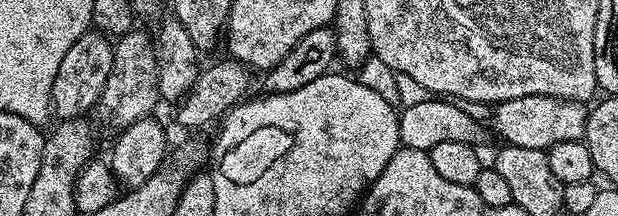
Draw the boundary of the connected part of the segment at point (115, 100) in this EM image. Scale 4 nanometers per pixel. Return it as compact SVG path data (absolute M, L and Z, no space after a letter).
M135 27L124 37L118 38L114 46L113 67L97 109L107 116L109 124L116 125L116 130L122 131L143 117L152 116L156 112L155 104L160 104L161 98L157 87L157 59L152 34L142 33L139 27Z

